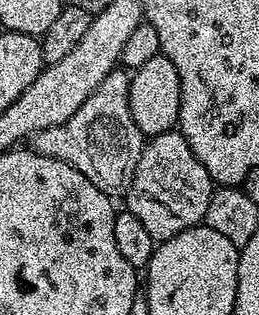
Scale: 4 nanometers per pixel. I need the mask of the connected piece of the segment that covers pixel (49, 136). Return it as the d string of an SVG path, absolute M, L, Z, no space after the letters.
M126 70L111 71L101 85L61 125L53 125L53 129L41 129L29 140L30 150L41 153L45 157L53 157L57 161L65 161L65 165L73 165L77 173L85 173L97 189L112 197L122 196L127 186L133 181L133 173L137 169L137 161L141 161L141 153L145 136L133 121L133 113L129 113L129 85L131 75Z

